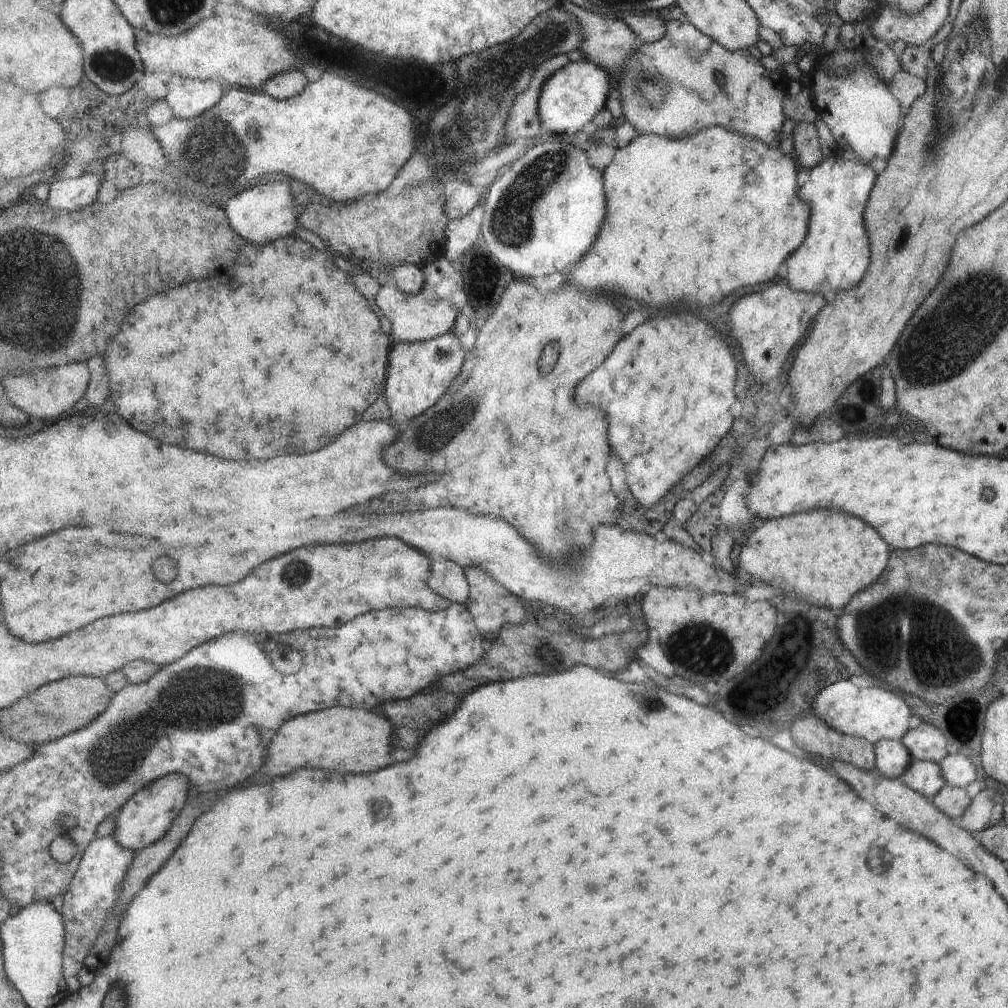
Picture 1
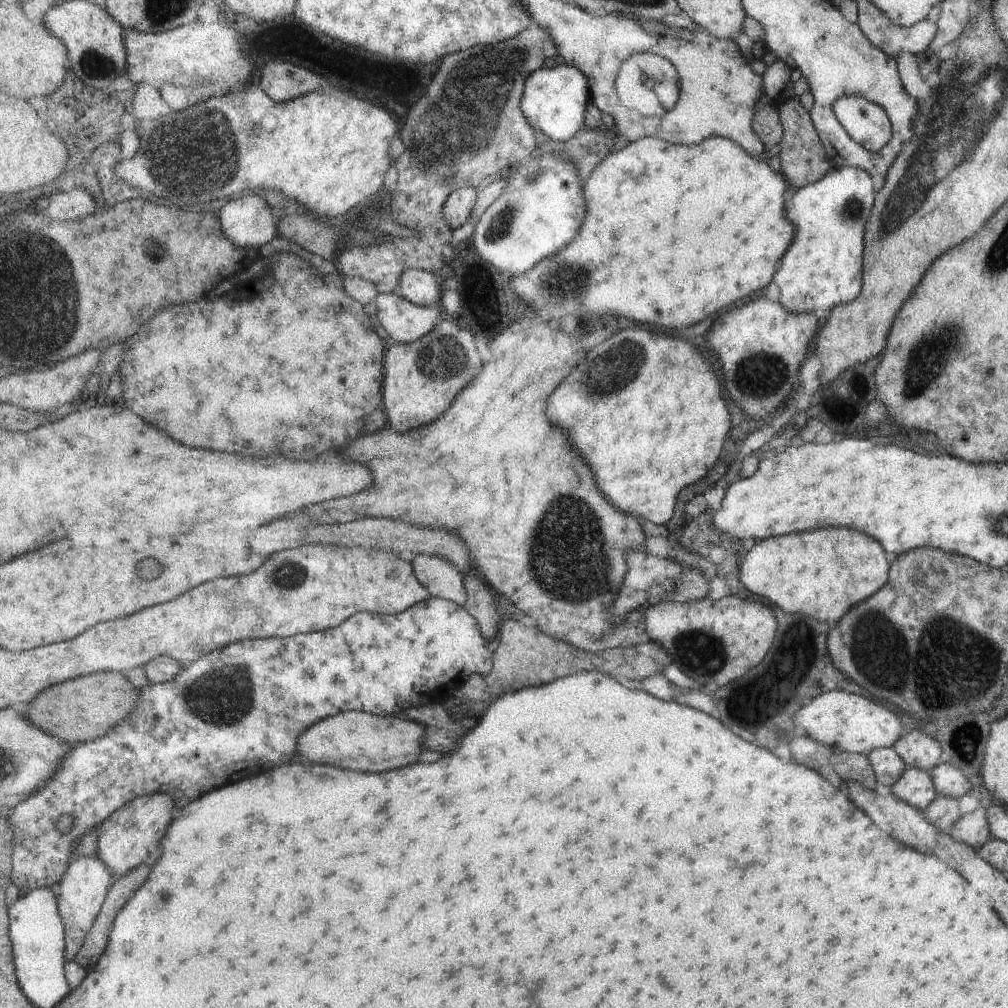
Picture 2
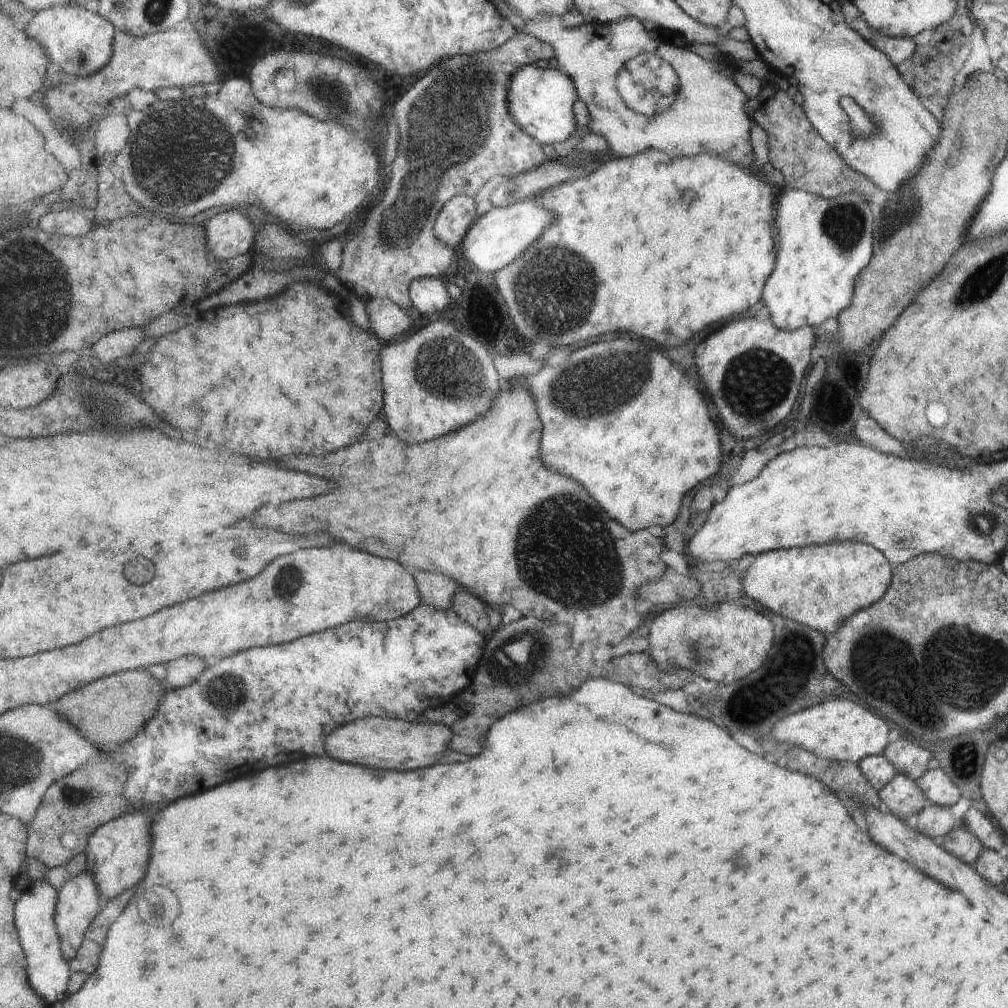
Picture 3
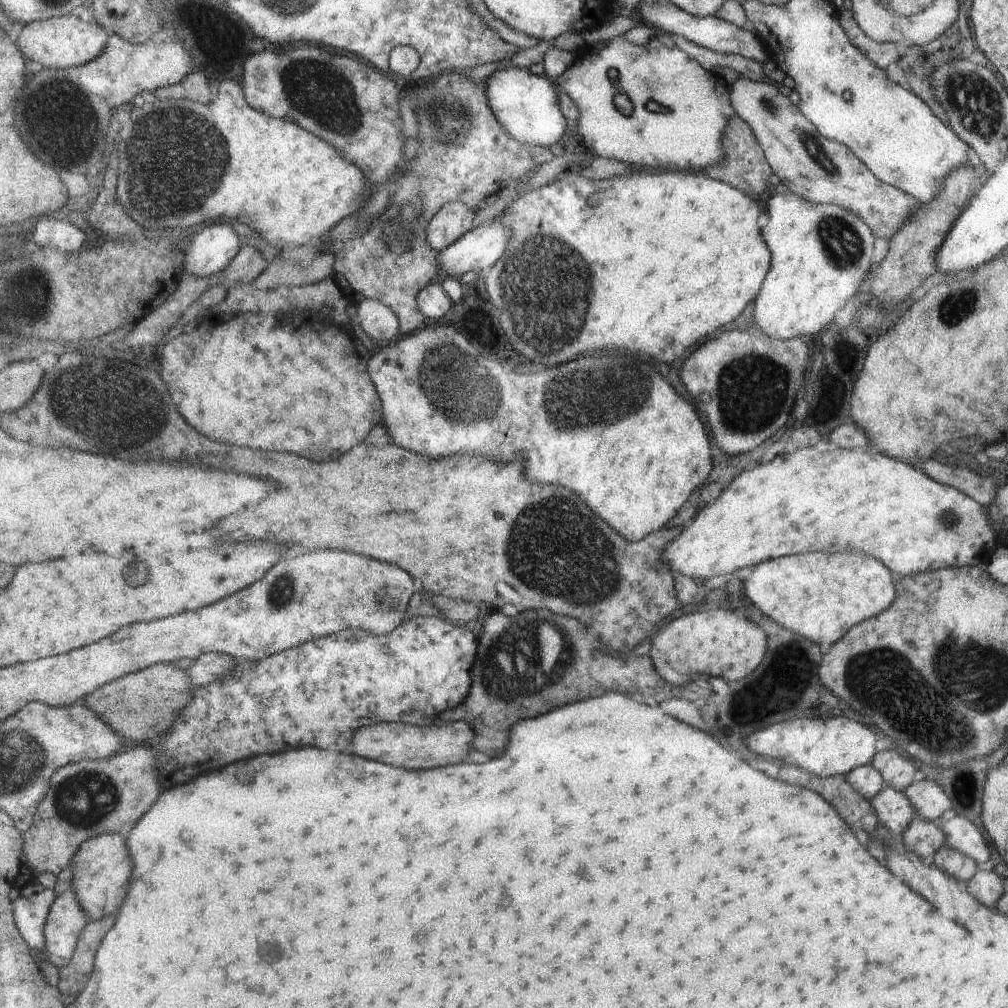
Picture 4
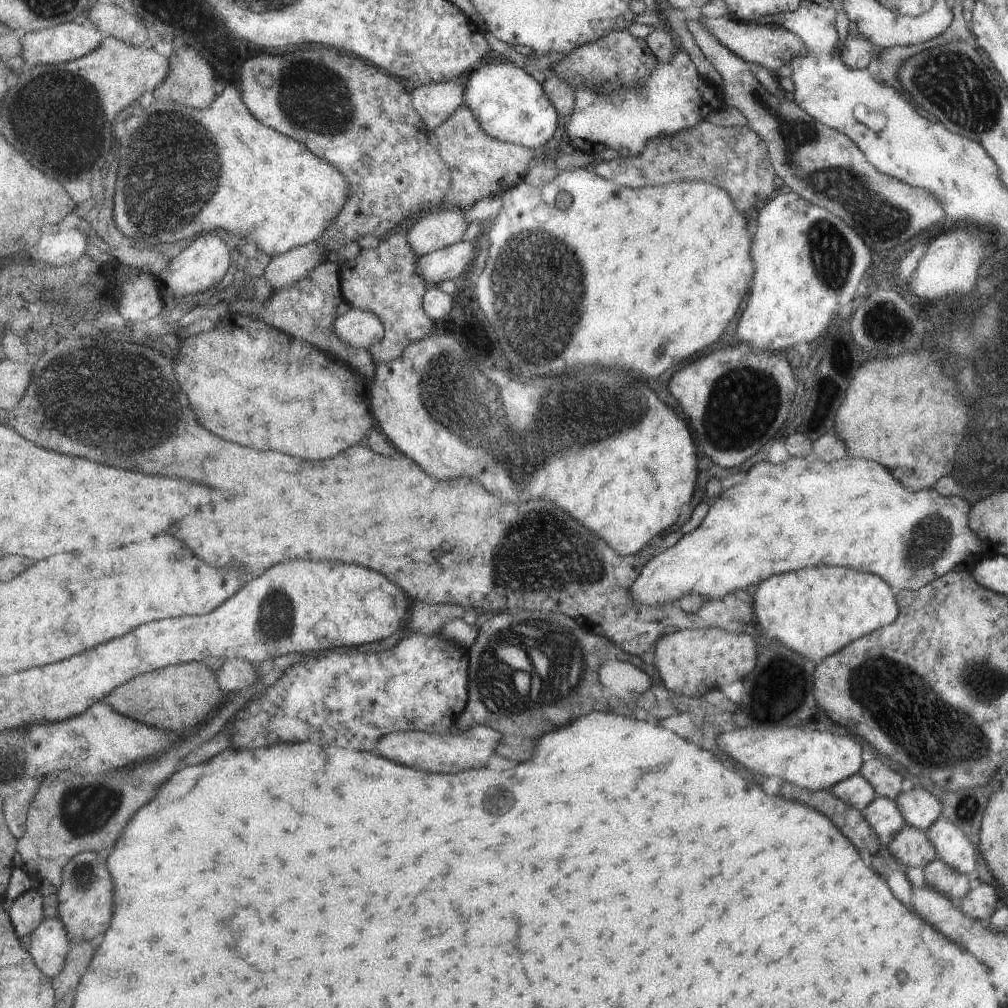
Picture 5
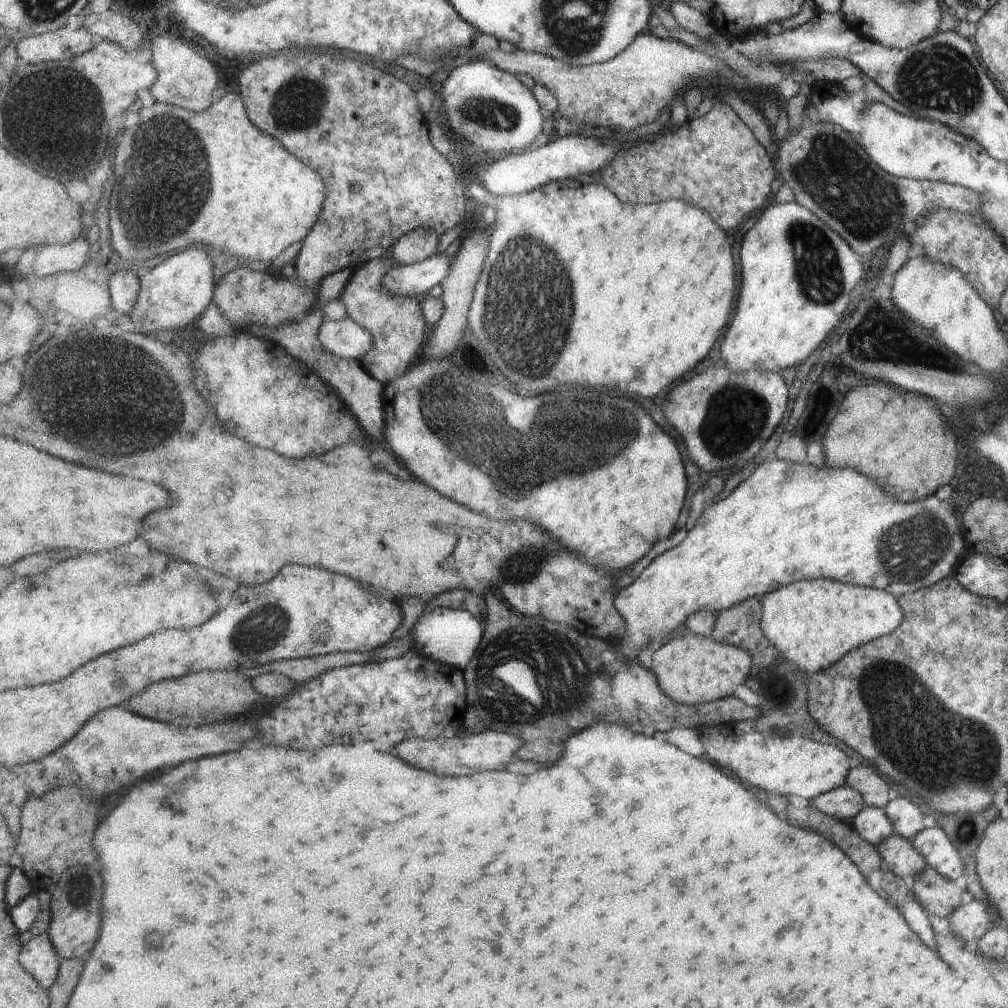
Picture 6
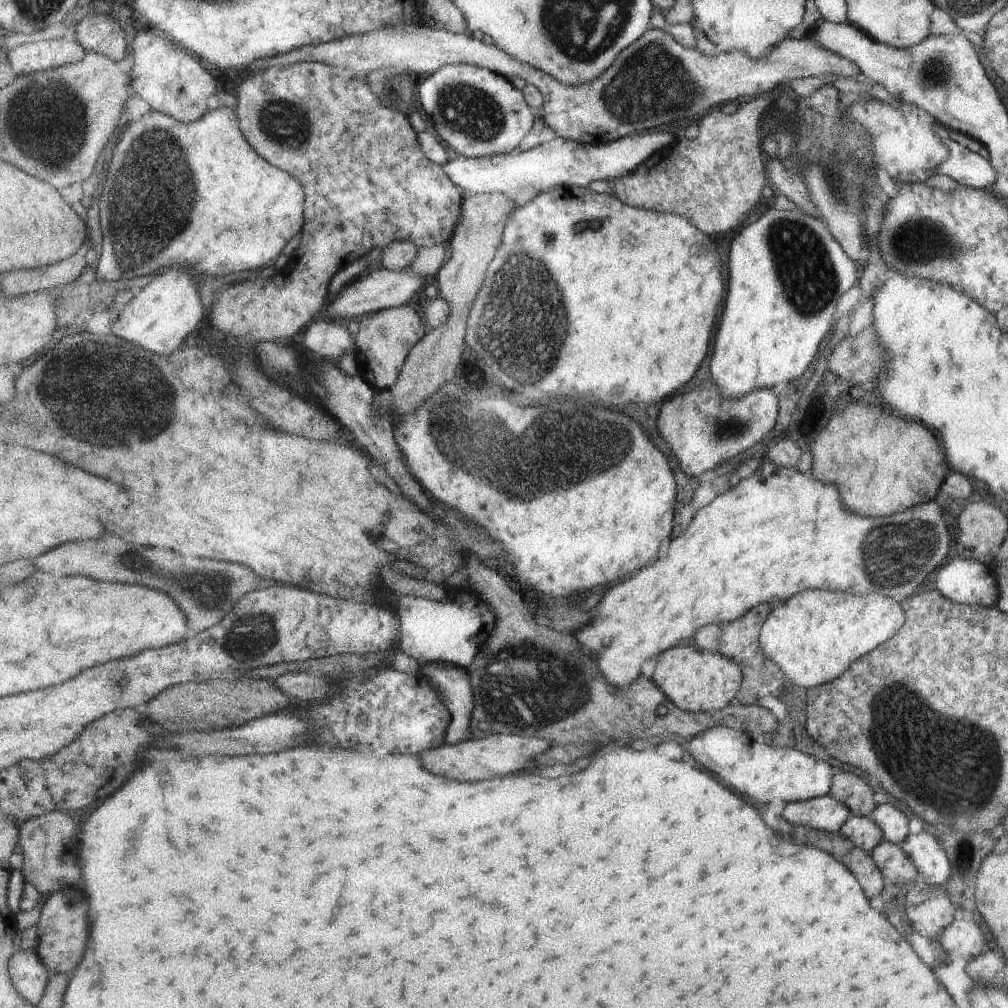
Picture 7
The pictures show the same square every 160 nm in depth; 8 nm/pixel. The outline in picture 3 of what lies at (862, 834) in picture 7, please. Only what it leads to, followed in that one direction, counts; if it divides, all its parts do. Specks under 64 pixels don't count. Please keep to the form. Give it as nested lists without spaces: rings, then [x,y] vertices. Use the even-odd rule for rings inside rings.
[[[895,773],[894,777],[878,790],[889,813],[907,823],[929,802],[923,796],[916,781]]]

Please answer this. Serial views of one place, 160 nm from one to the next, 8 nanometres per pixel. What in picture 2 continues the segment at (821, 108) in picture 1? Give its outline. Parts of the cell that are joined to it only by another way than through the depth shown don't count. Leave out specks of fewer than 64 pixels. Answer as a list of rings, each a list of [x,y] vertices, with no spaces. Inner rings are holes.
[[[842,96],[832,104],[832,111],[842,126],[843,133],[849,135],[861,149],[877,152],[891,138],[889,119],[875,103],[861,97]]]

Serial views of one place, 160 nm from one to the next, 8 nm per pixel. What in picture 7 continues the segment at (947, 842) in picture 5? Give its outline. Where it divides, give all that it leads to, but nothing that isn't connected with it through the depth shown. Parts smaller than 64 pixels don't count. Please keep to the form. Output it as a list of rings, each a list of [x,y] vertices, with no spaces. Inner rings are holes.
[[[923,830],[917,834],[908,834],[898,847],[909,857],[921,882],[931,887],[939,887],[949,880],[950,862],[933,836]]]

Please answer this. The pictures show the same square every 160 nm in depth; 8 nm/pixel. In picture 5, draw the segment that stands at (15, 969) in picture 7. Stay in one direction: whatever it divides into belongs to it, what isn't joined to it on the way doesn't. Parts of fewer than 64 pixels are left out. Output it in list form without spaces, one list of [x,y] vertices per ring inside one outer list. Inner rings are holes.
[[[57,916],[44,919],[34,930],[28,951],[36,965],[53,980],[64,969],[71,948],[67,929]]]

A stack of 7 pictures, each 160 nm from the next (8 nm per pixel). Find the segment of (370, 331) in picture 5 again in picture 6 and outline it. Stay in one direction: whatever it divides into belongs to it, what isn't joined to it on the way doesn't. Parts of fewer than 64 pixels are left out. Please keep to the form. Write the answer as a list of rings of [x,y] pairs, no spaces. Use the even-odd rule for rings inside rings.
[[[350,316],[342,321],[323,318],[319,340],[327,352],[344,359],[362,357],[373,348],[374,341],[370,332]]]

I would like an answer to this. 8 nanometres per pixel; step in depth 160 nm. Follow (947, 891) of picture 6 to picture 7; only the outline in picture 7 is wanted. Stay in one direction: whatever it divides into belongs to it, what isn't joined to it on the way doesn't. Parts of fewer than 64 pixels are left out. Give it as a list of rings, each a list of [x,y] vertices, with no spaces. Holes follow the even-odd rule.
[[[920,880],[915,881],[906,893],[899,910],[906,916],[912,930],[934,945],[942,928],[951,922],[954,912],[943,886],[931,887]]]

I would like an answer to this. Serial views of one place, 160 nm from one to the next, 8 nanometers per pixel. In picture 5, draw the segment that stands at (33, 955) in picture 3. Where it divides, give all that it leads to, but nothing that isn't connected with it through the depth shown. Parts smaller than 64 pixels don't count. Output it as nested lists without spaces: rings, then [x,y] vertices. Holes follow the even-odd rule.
[[[35,890],[25,893],[13,902],[8,913],[20,937],[31,936],[44,921],[43,902],[45,902],[45,897],[41,892],[35,892]]]

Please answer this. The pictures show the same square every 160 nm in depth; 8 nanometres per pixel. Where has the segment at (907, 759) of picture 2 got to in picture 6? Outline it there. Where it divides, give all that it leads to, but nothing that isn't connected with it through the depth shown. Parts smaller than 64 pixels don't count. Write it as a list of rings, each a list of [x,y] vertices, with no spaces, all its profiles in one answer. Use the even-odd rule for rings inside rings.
[[[868,765],[849,768],[843,785],[852,788],[868,807],[882,808],[890,800],[888,798],[887,781],[879,778]]]

